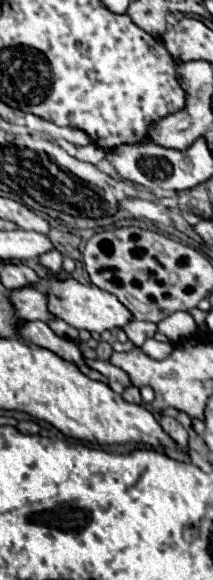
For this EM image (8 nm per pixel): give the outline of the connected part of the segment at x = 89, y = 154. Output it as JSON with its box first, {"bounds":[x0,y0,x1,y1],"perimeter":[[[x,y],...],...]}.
{"bounds":[77,144,105,164],"perimeter":[[[95,144],[81,146],[81,148],[77,148],[77,150],[79,150],[79,156],[77,156],[77,158],[87,160],[87,162],[91,162],[91,164],[101,162],[101,160],[103,160],[103,156],[105,156],[105,152],[103,152],[99,146],[95,146]]]}

